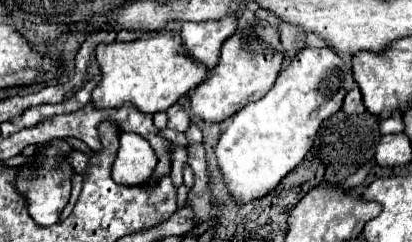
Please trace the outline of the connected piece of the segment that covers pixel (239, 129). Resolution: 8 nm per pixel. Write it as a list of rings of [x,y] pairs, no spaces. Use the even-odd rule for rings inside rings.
[[[303,48],[261,100],[247,104],[227,122],[215,154],[229,192],[241,204],[269,194],[311,150],[325,118],[341,110],[351,82],[351,66],[333,48]]]

